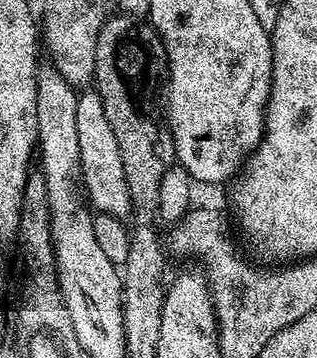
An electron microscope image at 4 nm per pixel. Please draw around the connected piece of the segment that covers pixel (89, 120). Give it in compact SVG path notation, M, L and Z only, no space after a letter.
M84 90L77 95L74 122L78 126L80 176L87 203L97 213L127 217L132 206L130 190L126 186L126 174L122 174L122 154L118 154L118 141L114 139L114 130L110 130L106 110L102 107L102 98L96 91Z

